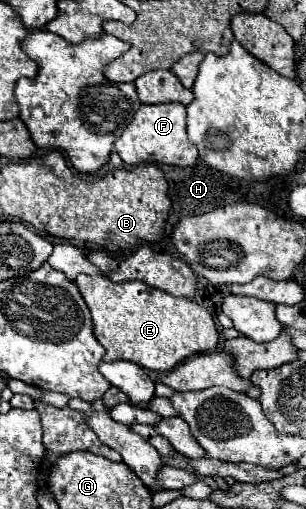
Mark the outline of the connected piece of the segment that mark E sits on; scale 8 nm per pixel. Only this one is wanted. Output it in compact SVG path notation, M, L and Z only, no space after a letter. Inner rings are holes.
M79 275L75 279L93 317L95 337L105 347L103 361L133 361L149 371L171 371L183 359L215 349L219 333L211 313L193 299L173 297L139 281L113 283L103 275Z

